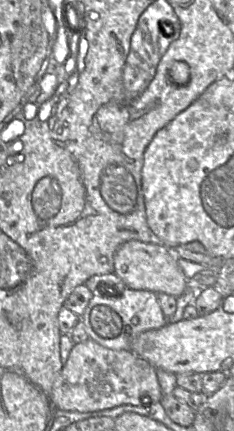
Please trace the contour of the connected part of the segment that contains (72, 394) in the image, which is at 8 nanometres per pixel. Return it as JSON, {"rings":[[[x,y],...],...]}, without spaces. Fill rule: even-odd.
{"rings":[[[92,339],[73,346],[52,387],[57,410],[94,412],[120,405],[147,407],[162,398],[156,368],[131,350],[112,350]]]}

